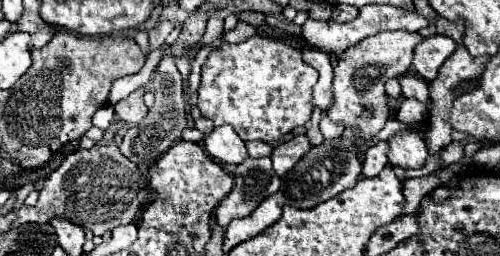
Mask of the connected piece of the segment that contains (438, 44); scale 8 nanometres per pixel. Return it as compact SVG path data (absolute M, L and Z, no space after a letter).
M432 36L420 42L414 50L414 68L426 80L434 80L444 60L454 52L456 42L446 36Z

